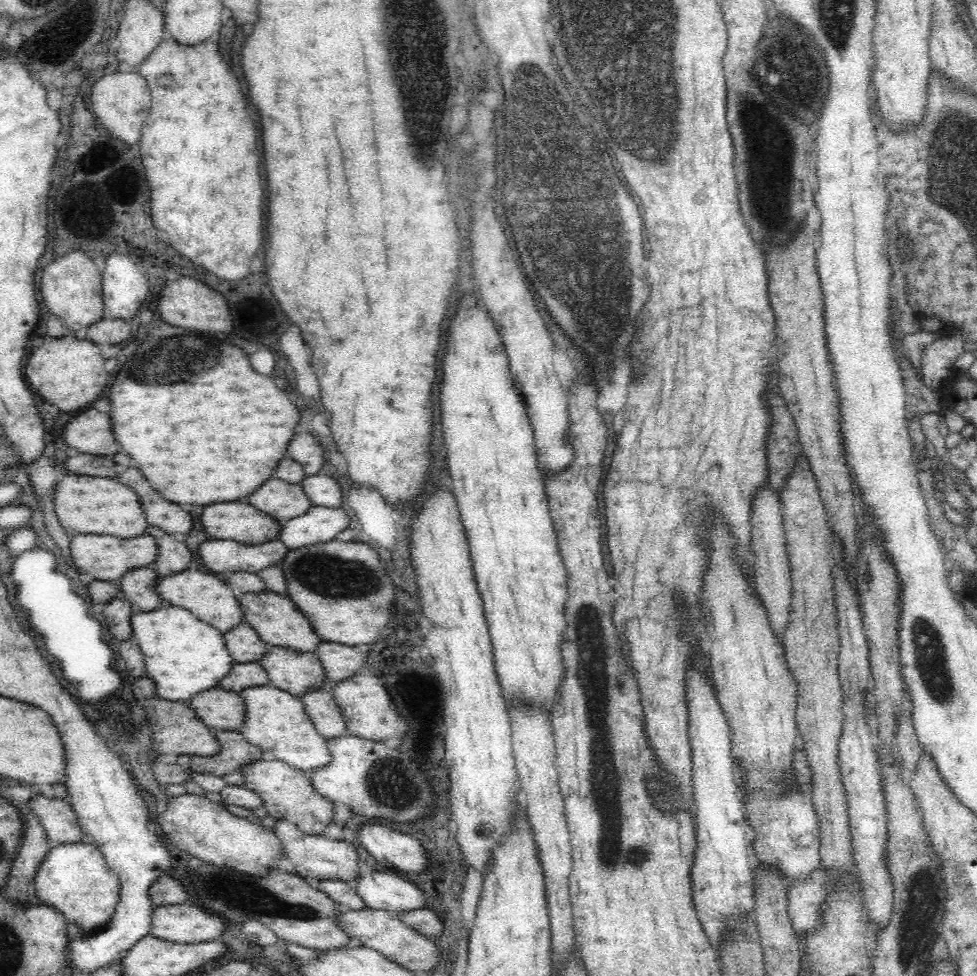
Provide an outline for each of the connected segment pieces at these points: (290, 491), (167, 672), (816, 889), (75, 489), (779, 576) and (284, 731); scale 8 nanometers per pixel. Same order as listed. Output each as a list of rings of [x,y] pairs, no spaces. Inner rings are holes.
[[[278,478],[266,480],[266,484],[258,486],[258,490],[246,500],[282,525],[295,516],[302,516],[312,505],[300,485],[282,482]]]
[[[162,602],[158,608],[130,614],[131,638],[142,651],[146,674],[154,681],[156,697],[171,701],[186,698],[218,686],[235,662],[224,645],[223,632],[202,623],[197,616],[182,607]]]
[[[820,866],[811,875],[806,882],[796,882],[787,888],[787,911],[799,940],[804,932],[814,930],[820,924],[820,904],[831,888],[829,875]]]
[[[64,476],[54,490],[54,506],[60,524],[80,534],[103,534],[123,539],[140,536],[146,528],[142,506],[132,488],[102,476]]]
[[[766,484],[765,489],[760,491],[753,500],[751,508],[751,525],[752,525],[752,550],[755,554],[755,590],[764,605],[768,616],[768,623],[772,631],[776,633],[780,645],[784,647],[783,636],[787,629],[790,617],[790,605],[792,600],[792,583],[791,583],[791,566],[790,557],[785,543],[785,530],[783,529],[783,516],[781,515],[781,504],[778,495]]]
[[[270,684],[244,688],[238,695],[244,701],[244,722],[238,731],[246,742],[260,747],[262,752],[270,752],[275,759],[306,773],[330,762],[326,738],[314,729],[297,695]]]

